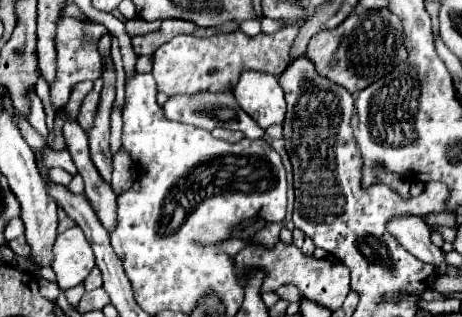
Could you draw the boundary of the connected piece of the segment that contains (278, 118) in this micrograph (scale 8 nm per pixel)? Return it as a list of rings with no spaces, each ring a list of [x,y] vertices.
[[[245,71],[233,89],[233,95],[239,107],[251,115],[261,129],[283,123],[287,103],[275,75]]]

